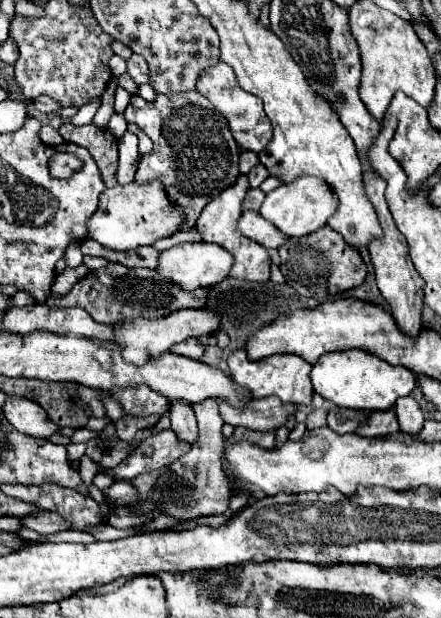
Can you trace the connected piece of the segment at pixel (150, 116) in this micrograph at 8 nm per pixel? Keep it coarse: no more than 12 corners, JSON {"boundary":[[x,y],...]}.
{"boundary":[[199,92],[131,96],[159,178],[193,228],[239,176],[225,118]]}

